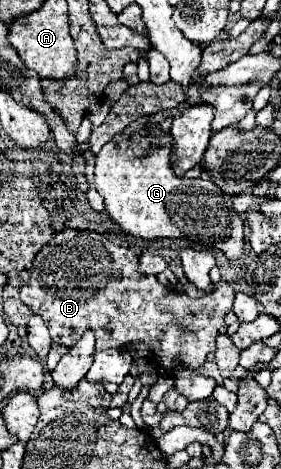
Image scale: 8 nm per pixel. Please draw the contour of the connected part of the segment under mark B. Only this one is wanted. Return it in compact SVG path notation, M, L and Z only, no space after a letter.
M57 179L51 187L51 243L35 255L31 277L19 293L21 301L43 317L53 343L73 347L87 329L95 333L97 349L125 349L145 343L155 353L155 361L163 365L163 371L177 373L177 389L189 403L207 399L217 383L197 371L203 367L207 353L215 351L215 339L225 313L233 307L235 291L229 285L215 285L205 297L191 299L161 285L155 275L141 275L137 271L139 257L131 249L115 245L111 233L61 229L61 211L57 209L85 209L85 203L89 203L77 179Z

